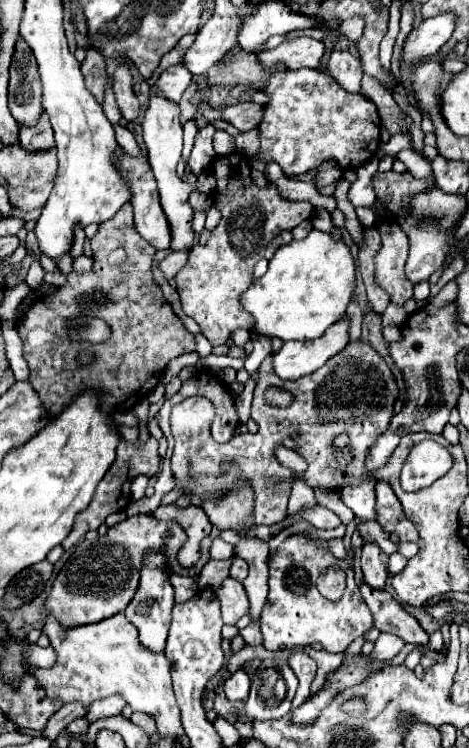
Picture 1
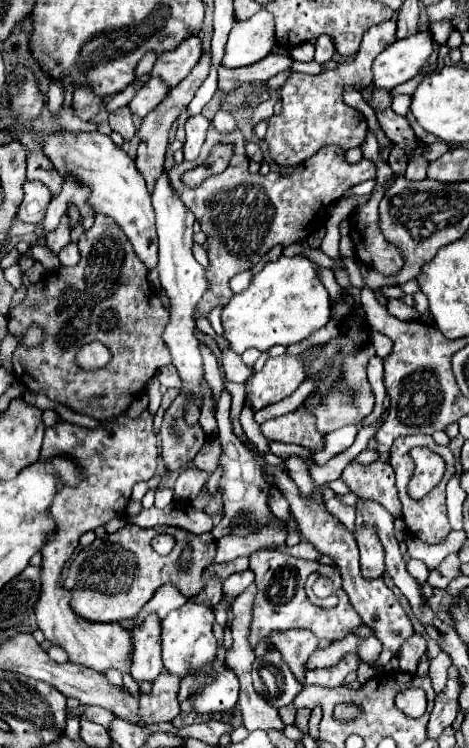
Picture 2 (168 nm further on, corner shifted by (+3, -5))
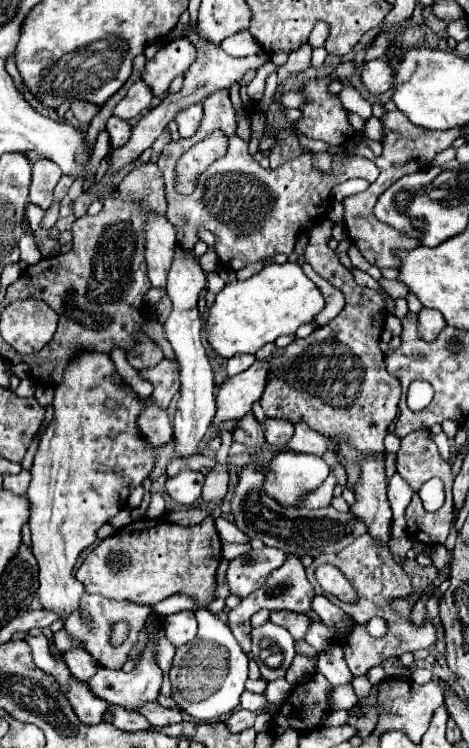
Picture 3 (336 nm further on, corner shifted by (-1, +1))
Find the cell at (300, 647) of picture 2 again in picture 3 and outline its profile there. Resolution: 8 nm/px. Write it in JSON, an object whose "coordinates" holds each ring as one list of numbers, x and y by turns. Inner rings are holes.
{"coordinates":[[274,610,274,612,270,612,270,620,274,624,284,626,292,634,294,640,302,640,306,636,306,630,310,624,310,618,306,614,294,614,290,610]]}

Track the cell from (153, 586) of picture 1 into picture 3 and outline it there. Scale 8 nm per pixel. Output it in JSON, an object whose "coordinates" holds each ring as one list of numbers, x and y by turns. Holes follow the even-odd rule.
{"coordinates":[[148,644,142,652,142,660,138,662,138,666,132,672,125,673,122,670,110,670,104,667,98,668,98,672,90,678,90,688,98,698,104,698,108,704,120,706,128,712,136,712,140,710,140,704,146,702,154,702,158,698,160,692,160,684,162,684,162,670,158,668,156,660,154,660,154,644]]}

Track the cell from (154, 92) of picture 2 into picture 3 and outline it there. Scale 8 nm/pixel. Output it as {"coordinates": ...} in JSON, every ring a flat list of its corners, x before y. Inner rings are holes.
{"coordinates":[[142,80,134,82,128,90,128,94,116,104,114,108,114,116,120,120,132,120,138,118,142,112,146,112,150,108,150,100,152,100,152,92,148,86,144,86]]}

